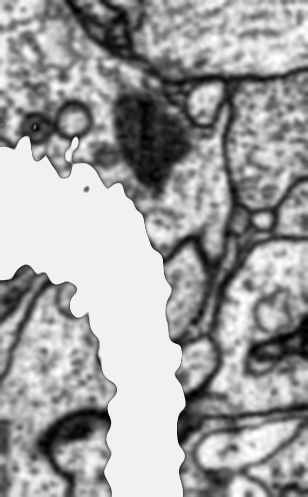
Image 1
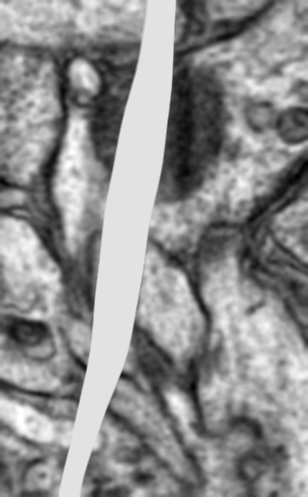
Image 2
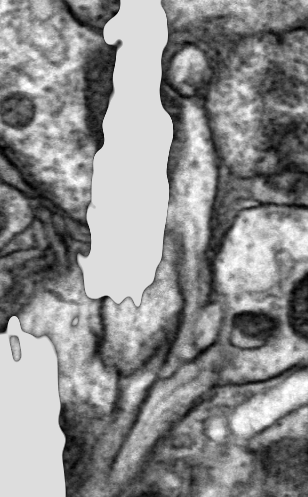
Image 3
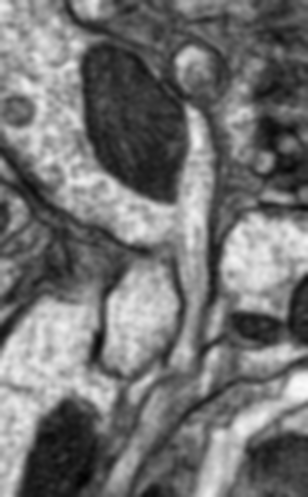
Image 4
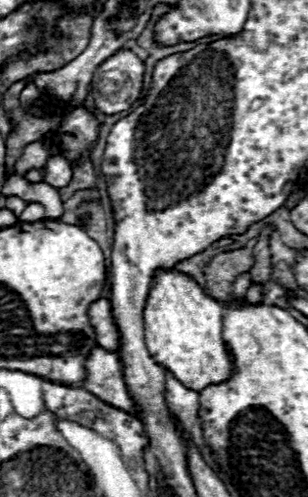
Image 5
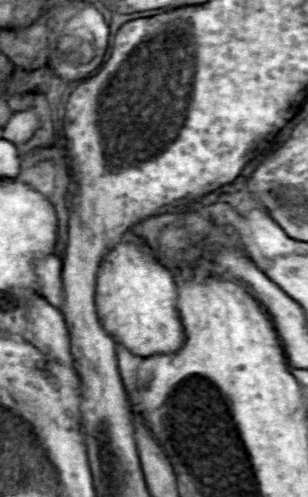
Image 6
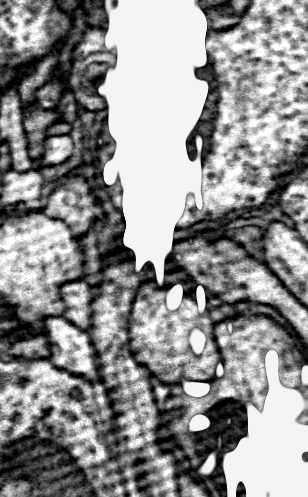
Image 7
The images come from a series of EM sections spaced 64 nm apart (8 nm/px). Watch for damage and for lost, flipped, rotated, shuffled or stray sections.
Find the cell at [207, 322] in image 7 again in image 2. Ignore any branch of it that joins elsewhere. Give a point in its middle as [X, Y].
[166, 307]

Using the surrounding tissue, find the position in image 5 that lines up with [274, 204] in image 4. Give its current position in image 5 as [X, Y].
[47, 217]

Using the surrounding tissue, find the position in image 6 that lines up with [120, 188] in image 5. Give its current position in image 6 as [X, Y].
[78, 149]

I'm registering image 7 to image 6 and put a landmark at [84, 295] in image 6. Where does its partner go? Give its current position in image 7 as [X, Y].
[116, 323]

